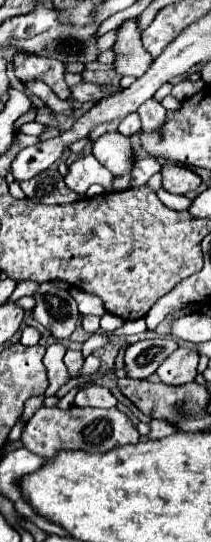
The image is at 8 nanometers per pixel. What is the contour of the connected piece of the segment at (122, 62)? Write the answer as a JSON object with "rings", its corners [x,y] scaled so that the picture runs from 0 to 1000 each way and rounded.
{"rings":[[[654,31],[597,35],[550,54],[550,76],[531,90],[540,90],[540,131],[569,138],[664,142],[692,135],[701,120],[720,116],[711,98],[682,94],[664,76]]]}

